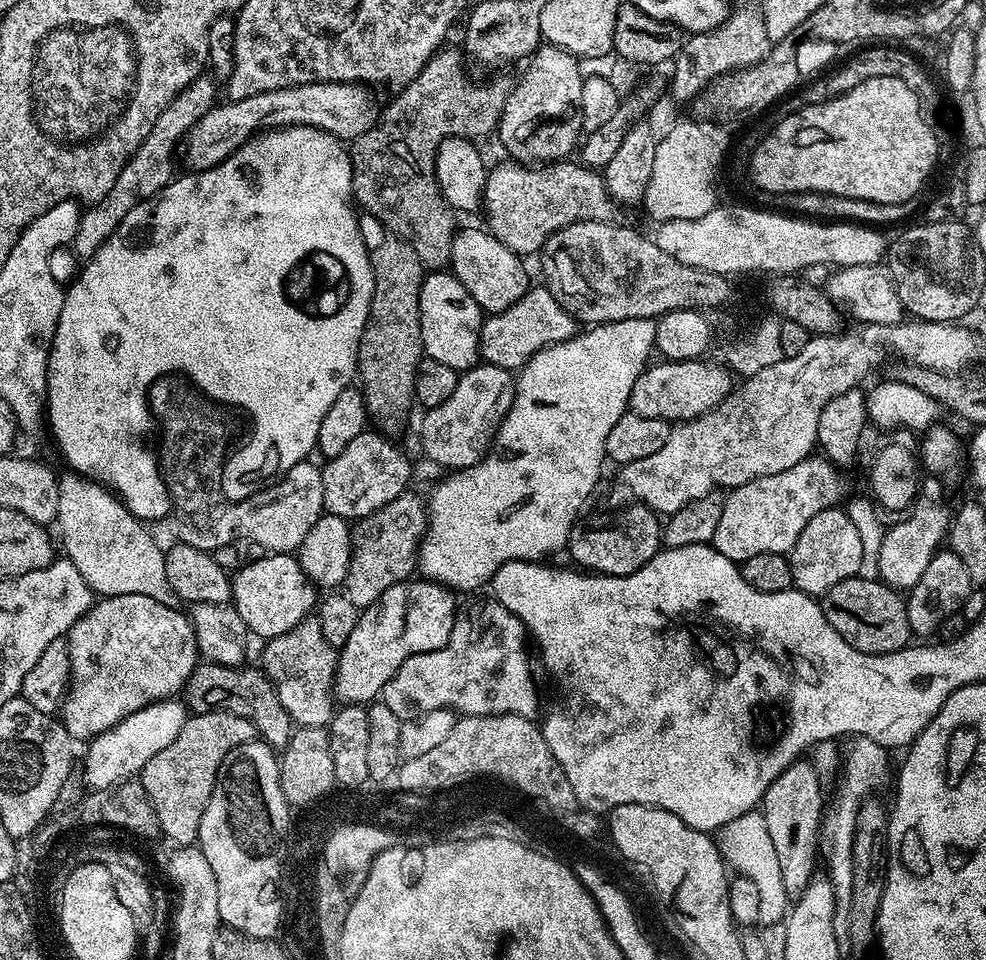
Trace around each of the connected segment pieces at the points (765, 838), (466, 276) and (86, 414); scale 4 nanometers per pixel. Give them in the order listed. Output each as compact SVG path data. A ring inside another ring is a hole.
M753 810L744 816L734 818L724 827L718 836L718 847L727 863L736 867L735 871L739 875L750 878L754 886L758 886L758 894L762 898L762 914L760 915L760 924L767 926L769 924L779 924L785 919L786 913L790 908L790 901L786 890L782 888L782 870L778 868L778 854L774 852L774 842L770 840L770 830L766 828L766 822L759 811Z
M461 227L456 232L450 271L458 278L458 282L462 282L462 286L466 286L466 290L470 290L470 298L478 302L481 313L491 314L517 304L528 293L530 281L524 269L525 261L514 250L510 250L510 246L498 242L491 232L480 228Z
M293 124L291 128L281 128L279 130L264 130L259 134L252 137L244 145L238 149L233 156L226 158L218 166L213 168L207 168L205 172L197 172L195 170L187 173L189 176L177 175L171 183L165 185L163 189L152 199L144 200L134 206L126 218L122 218L121 224L117 227L112 234L110 234L108 241L101 248L93 251L90 258L92 261L81 270L76 276L76 281L72 285L67 285L64 293L64 305L62 306L62 314L58 318L58 326L56 327L56 333L52 339L52 348L48 351L48 402L46 405L46 424L47 427L52 427L52 436L56 439L56 444L60 447L60 452L64 455L64 460L69 464L67 466L73 473L79 473L83 477L89 477L94 481L99 482L102 485L111 489L116 496L122 498L122 500L134 500L134 494L128 492L130 488L130 480L136 480L136 460L145 460L144 452L138 451L138 426L140 425L140 415L143 414L144 408L142 407L142 398L144 398L144 384L148 384L148 380L152 380L152 376L156 376L156 372L164 372L164 368L184 368L184 372L188 372L196 379L196 384L200 384L200 392L216 401L221 406L231 406L233 409L240 404L248 404L248 408L252 408L252 412L256 412L256 420L260 420L260 428L256 428L259 432L258 442L255 444L254 450L244 449L244 452L240 452L240 456L236 456L236 460L230 460L230 462L224 463L228 468L228 473L224 474L224 486L228 487L228 496L252 496L256 492L260 491L269 482L275 481L281 474L288 472L295 466L299 460L309 459L310 453L316 448L316 439L318 438L318 426L322 426L322 418L326 418L326 410L330 410L330 406L334 406L334 398L338 398L338 394L342 394L342 390L349 387L353 383L354 377L358 372L358 361L360 358L360 339L364 333L364 327L368 321L368 311L370 306L356 306L356 302L346 302L346 306L341 304L332 304L330 310L332 312L344 312L342 320L340 322L330 322L328 324L328 332L330 334L324 334L322 338L312 338L312 340L292 340L294 336L294 324L300 316L304 314L315 314L317 310L300 310L298 304L294 302L294 296L290 294L290 284L292 284L292 278L294 276L302 276L302 272L306 268L314 268L314 272L320 272L325 274L328 272L327 263L322 261L321 258L333 260L333 265L337 269L341 268L344 264L354 264L354 266L372 266L372 257L370 255L369 245L364 245L364 236L360 233L360 228L356 225L356 216L348 209L348 204L344 201L343 188L347 189L352 183L352 158L349 149L345 147L340 139L336 136L330 135L328 132L323 132L321 128L311 128L305 124Z

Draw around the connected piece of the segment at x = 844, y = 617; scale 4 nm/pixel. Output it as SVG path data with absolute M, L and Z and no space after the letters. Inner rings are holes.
M864 574L846 578L827 592L822 607L830 626L834 626L854 650L881 656L909 647L913 639L905 597L879 579L867 580Z

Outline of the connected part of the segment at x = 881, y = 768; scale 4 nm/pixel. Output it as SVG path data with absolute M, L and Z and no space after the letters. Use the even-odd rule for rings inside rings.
M857 736L851 741L853 744L848 748L848 757L842 760L842 768L844 764L844 781L840 786L842 792L838 800L839 806L829 809L826 819L823 821L822 828L826 833L826 842L828 838L828 872L826 872L826 879L831 882L832 889L834 890L834 898L836 899L836 935L844 938L848 935L848 915L850 914L850 882L854 882L854 862L852 861L852 847L854 846L854 834L856 833L856 818L851 811L844 812L843 808L849 810L855 809L861 803L862 797L871 788L884 788L889 787L890 781L894 776L894 764L888 761L890 756L889 749L883 748L878 742L874 742L865 736Z

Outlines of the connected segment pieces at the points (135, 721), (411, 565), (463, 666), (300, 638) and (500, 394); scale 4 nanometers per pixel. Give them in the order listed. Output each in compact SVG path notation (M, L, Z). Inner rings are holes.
M179 699L159 700L156 704L130 714L130 718L118 722L110 730L92 737L87 741L88 753L84 756L84 780L89 784L88 788L113 788L124 781L139 777L146 762L150 762L154 754L166 750L166 746L170 746L170 742L178 738L189 715L187 707Z
M403 492L394 502L370 513L355 525L352 561L342 592L358 609L369 608L390 590L390 586L403 584L417 571L420 541L428 531L428 510L425 497L415 496L414 492Z
M488 598L485 604L476 604L469 612L461 611L459 613L454 630L450 634L450 638L446 642L446 646L442 646L438 650L430 652L430 664L436 668L436 676L442 682L442 708L451 708L453 712L460 716L526 716L535 717L535 712L541 711L540 696L536 693L536 684L532 681L532 664L528 661L528 644L530 648L530 637L524 627L524 623L515 616L510 610L506 610L506 606L496 603L495 599Z
M319 619L303 620L294 630L275 636L264 647L264 664L262 670L272 679L278 690L278 699L286 706L293 725L305 728L318 726L327 728L334 715L334 685L336 683L337 649L326 642L322 634Z
M480 362L461 371L459 378L450 398L442 406L427 409L420 420L420 444L425 454L444 470L469 468L488 455L496 431L516 397L516 376L502 366Z

